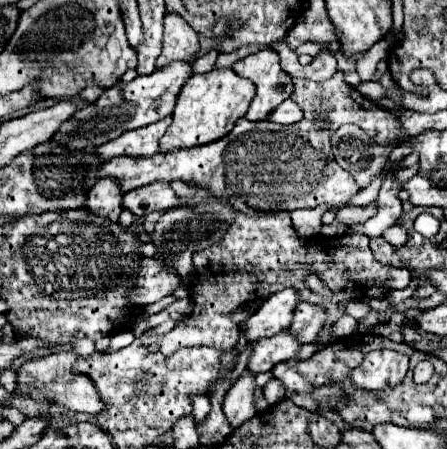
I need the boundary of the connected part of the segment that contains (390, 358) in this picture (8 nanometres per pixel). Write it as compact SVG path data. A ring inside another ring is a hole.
M377 349L365 355L365 359L351 369L349 379L355 387L367 391L385 391L399 385L405 379L409 357L393 349Z

